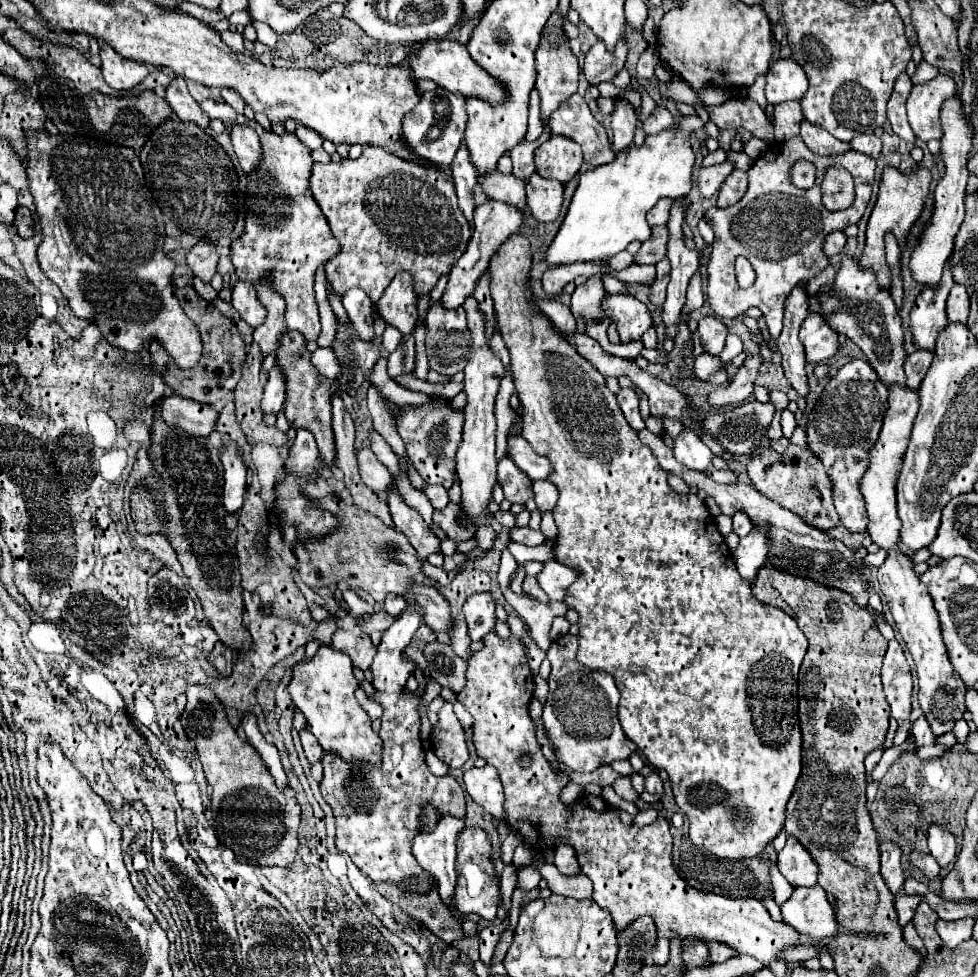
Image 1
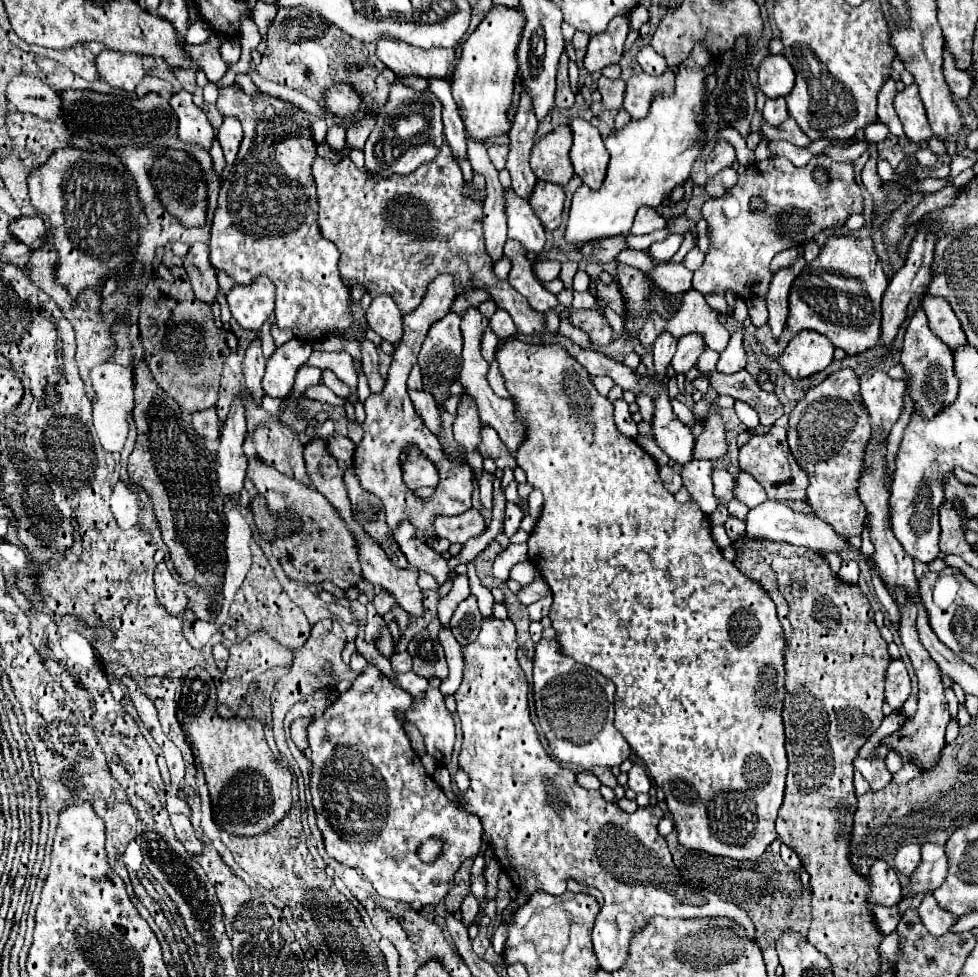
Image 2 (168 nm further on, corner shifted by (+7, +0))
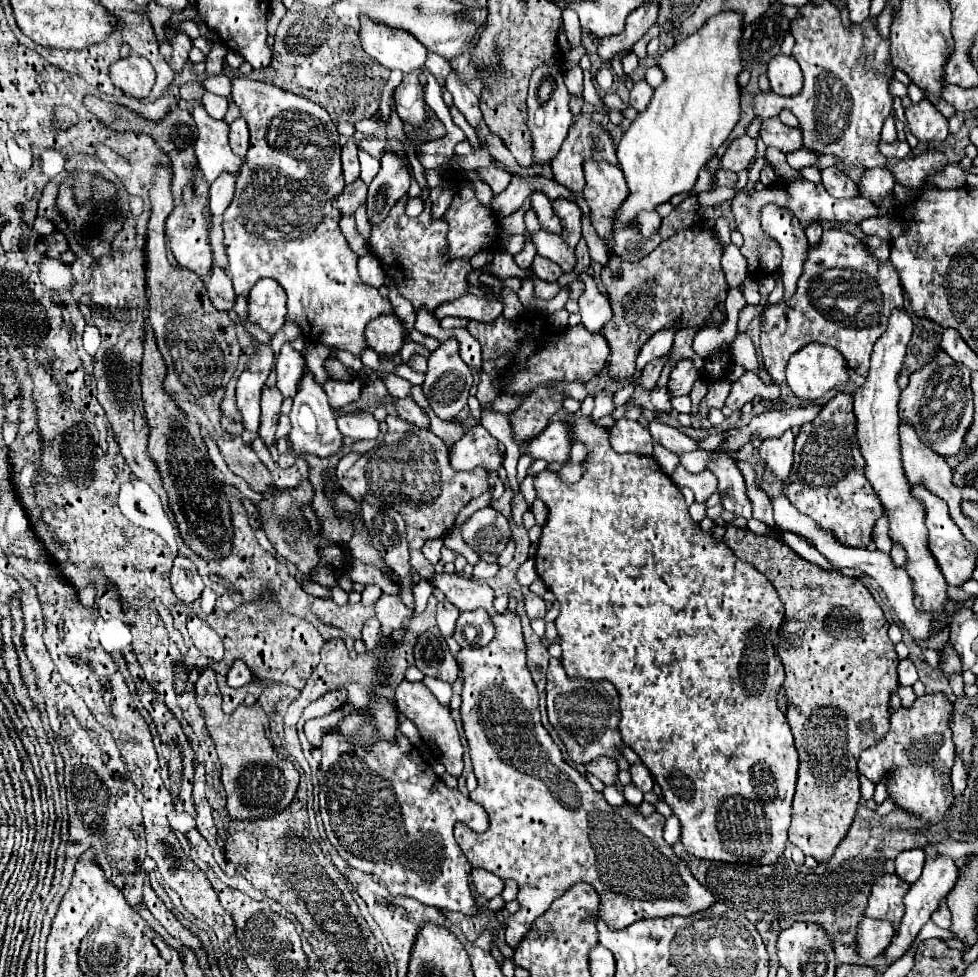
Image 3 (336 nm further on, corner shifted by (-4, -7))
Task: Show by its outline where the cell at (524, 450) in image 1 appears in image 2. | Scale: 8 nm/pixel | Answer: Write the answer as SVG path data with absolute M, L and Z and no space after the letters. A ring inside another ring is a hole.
M482 427L480 437L482 437L482 443L476 447L476 451L484 459L490 457L496 463L496 467L500 467L500 469L504 469L504 467L516 467L514 457L508 453L506 445L500 441L498 433L492 427Z

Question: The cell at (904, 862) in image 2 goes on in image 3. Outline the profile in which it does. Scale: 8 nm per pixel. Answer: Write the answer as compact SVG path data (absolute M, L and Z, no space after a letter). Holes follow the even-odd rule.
M907 850L895 858L897 876L909 884L913 884L921 876L923 864L925 864L925 852L923 850Z

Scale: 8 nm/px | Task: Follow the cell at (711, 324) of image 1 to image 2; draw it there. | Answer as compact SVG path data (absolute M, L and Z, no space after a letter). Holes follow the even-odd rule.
M698 333L684 335L678 343L678 351L672 359L672 369L676 373L688 373L696 365L702 351L704 351L704 339Z

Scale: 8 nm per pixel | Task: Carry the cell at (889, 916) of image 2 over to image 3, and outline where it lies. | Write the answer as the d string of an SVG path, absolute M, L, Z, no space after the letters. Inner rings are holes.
M863 918L859 922L859 932L857 932L857 948L863 958L873 958L879 952L891 944L891 936L895 936L895 928L887 920L873 920L873 918Z

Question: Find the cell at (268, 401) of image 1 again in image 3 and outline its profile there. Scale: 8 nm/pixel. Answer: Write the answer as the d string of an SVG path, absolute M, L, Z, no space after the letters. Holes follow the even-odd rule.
M283 344L275 366L277 366L277 388L285 398L287 396L293 398L299 388L299 380L303 378L303 368L307 368L305 356L293 350L289 344Z

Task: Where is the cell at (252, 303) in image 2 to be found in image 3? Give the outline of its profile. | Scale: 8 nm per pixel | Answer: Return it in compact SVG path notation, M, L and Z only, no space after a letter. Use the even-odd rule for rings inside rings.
M261 278L249 294L249 316L247 320L255 326L261 326L265 332L275 336L285 324L287 312L287 294L277 280Z

